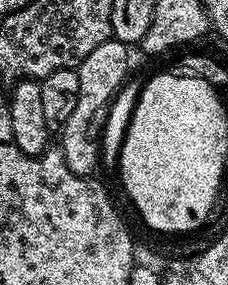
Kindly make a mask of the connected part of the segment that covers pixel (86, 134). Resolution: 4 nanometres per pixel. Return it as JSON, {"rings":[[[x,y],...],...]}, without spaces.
{"rings":[[[118,39],[102,42],[80,63],[78,74],[78,103],[70,118],[66,118],[64,127],[59,129],[58,147],[66,158],[66,166],[79,176],[92,176],[100,164],[100,135],[108,124],[108,115],[112,112],[112,95],[124,84],[128,76],[129,45]]]}

